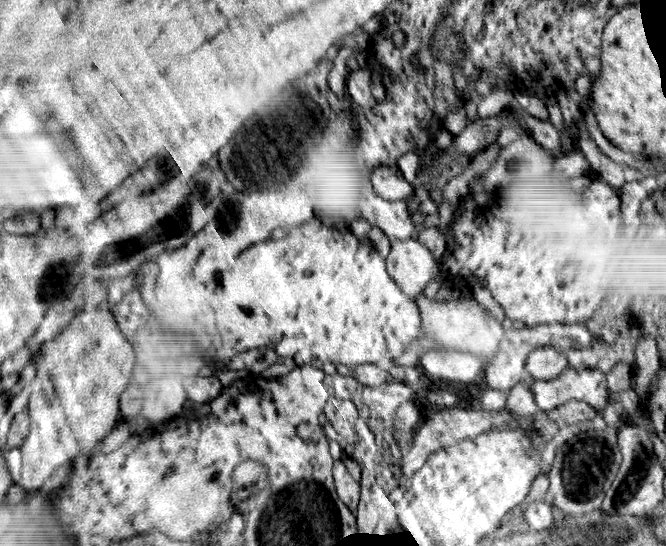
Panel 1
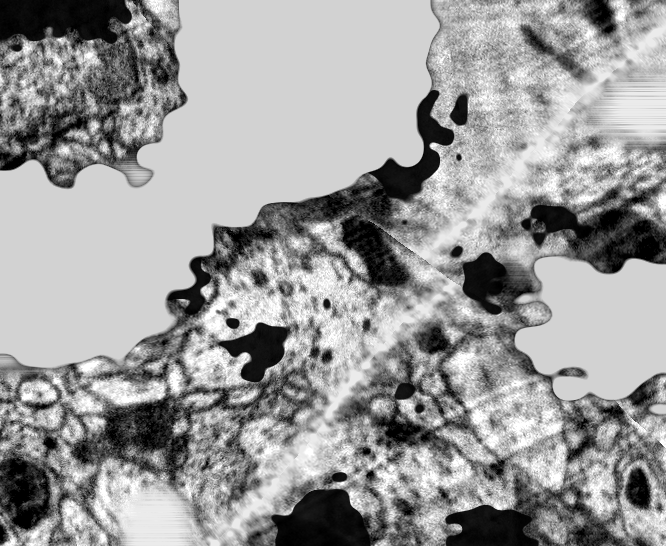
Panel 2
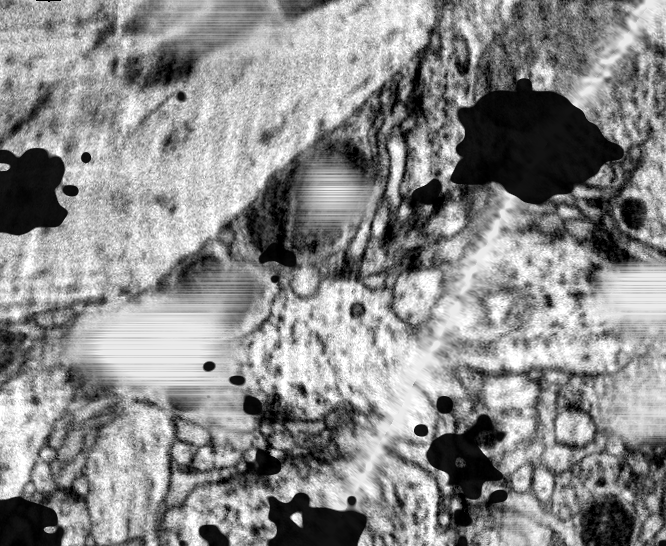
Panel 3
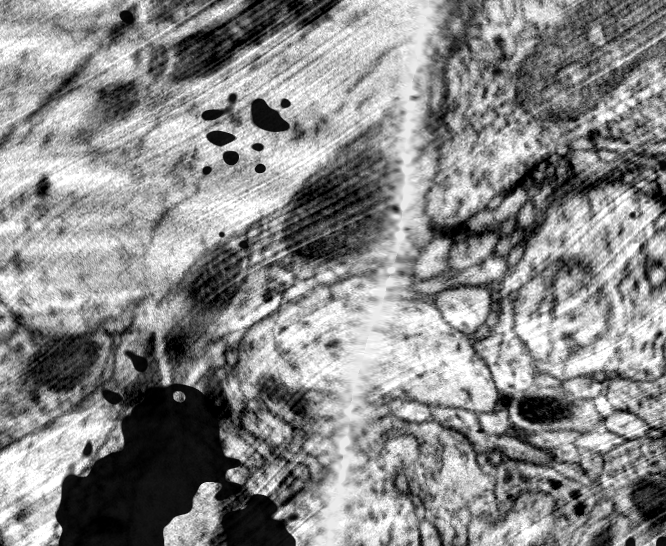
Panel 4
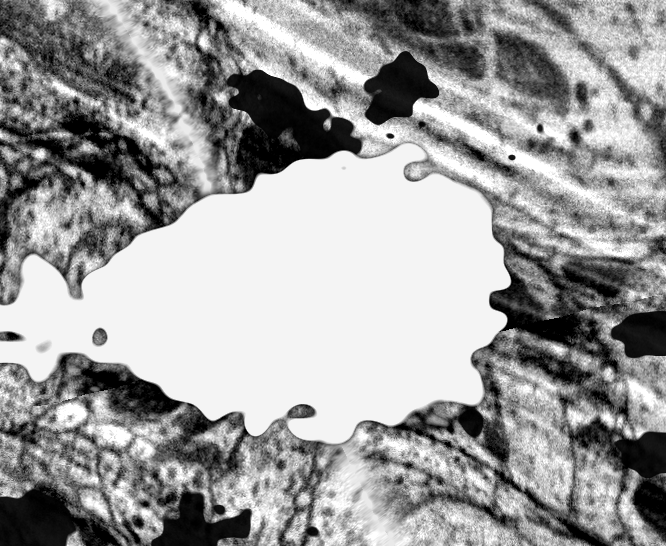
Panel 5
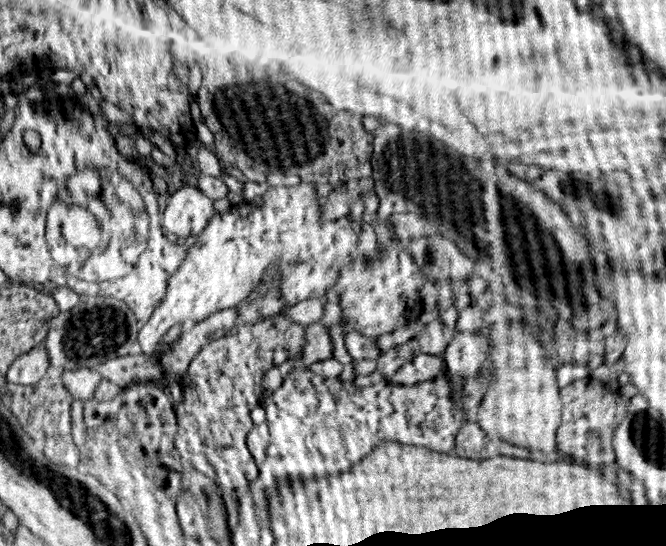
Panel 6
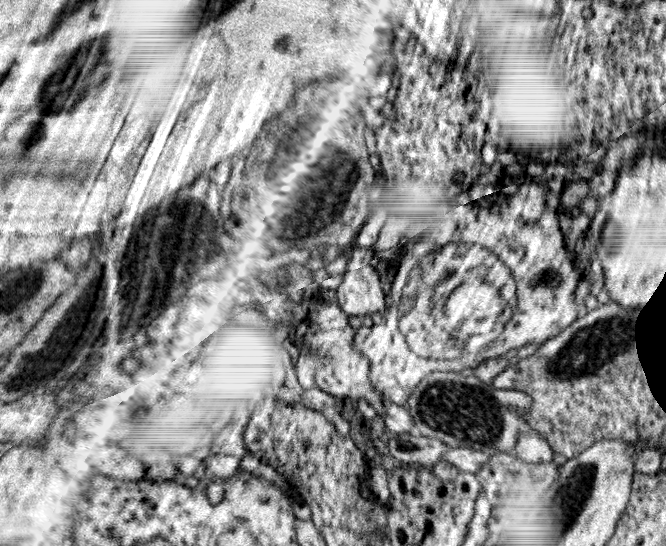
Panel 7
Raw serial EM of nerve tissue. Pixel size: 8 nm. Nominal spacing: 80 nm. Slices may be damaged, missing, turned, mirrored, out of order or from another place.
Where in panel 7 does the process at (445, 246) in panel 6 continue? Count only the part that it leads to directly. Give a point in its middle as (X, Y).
(171, 326)

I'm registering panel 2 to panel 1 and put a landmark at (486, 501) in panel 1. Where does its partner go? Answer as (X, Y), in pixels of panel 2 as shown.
(114, 518)

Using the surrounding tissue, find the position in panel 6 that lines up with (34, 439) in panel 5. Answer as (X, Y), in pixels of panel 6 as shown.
(6, 394)

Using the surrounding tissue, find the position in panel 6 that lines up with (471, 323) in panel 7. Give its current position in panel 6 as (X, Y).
(77, 248)

